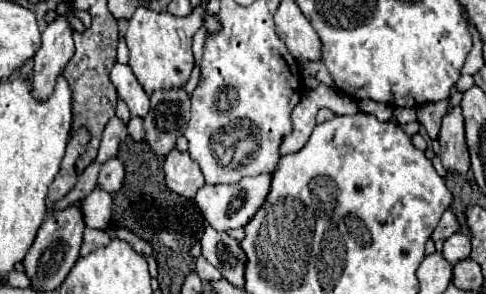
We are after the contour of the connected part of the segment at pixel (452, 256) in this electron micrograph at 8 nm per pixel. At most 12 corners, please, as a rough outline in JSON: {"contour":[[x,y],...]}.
{"contour":[[454,233],[444,241],[442,255],[458,263],[470,255],[470,237]]}

